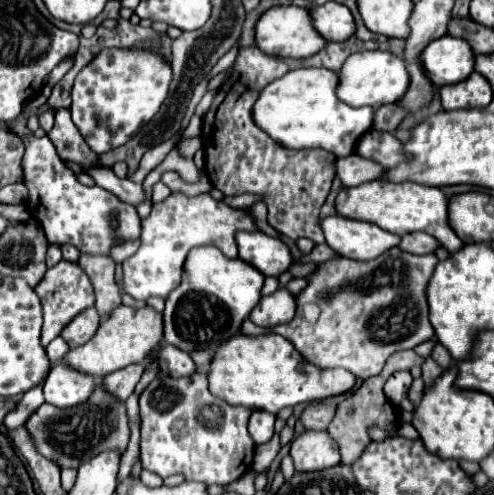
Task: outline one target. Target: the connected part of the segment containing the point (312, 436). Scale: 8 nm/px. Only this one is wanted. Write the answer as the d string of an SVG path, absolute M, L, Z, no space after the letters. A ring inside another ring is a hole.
M306 430L294 438L290 456L294 458L296 472L314 472L340 464L338 444L334 444L328 432L318 430Z

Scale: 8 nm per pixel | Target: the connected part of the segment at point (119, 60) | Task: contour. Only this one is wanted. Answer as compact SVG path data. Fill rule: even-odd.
M104 48L76 76L72 88L72 120L82 132L86 144L104 154L130 140L142 124L148 124L168 96L172 80L170 62L156 52L138 48Z

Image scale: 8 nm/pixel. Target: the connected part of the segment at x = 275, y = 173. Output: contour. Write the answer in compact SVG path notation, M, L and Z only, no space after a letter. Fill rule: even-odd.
M256 46L238 52L232 76L222 84L214 104L204 116L202 140L206 152L206 174L210 184L226 196L244 192L264 194L264 202L268 206L268 224L280 234L292 240L310 238L316 244L324 244L318 214L336 176L336 156L320 148L288 150L266 136L266 132L258 130L252 120L252 106L258 92L286 72L286 64L260 52Z

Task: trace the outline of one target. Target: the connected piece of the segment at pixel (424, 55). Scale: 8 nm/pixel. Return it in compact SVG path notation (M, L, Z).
M448 34L432 40L420 52L420 60L426 76L438 88L466 80L474 72L474 52L468 42Z

